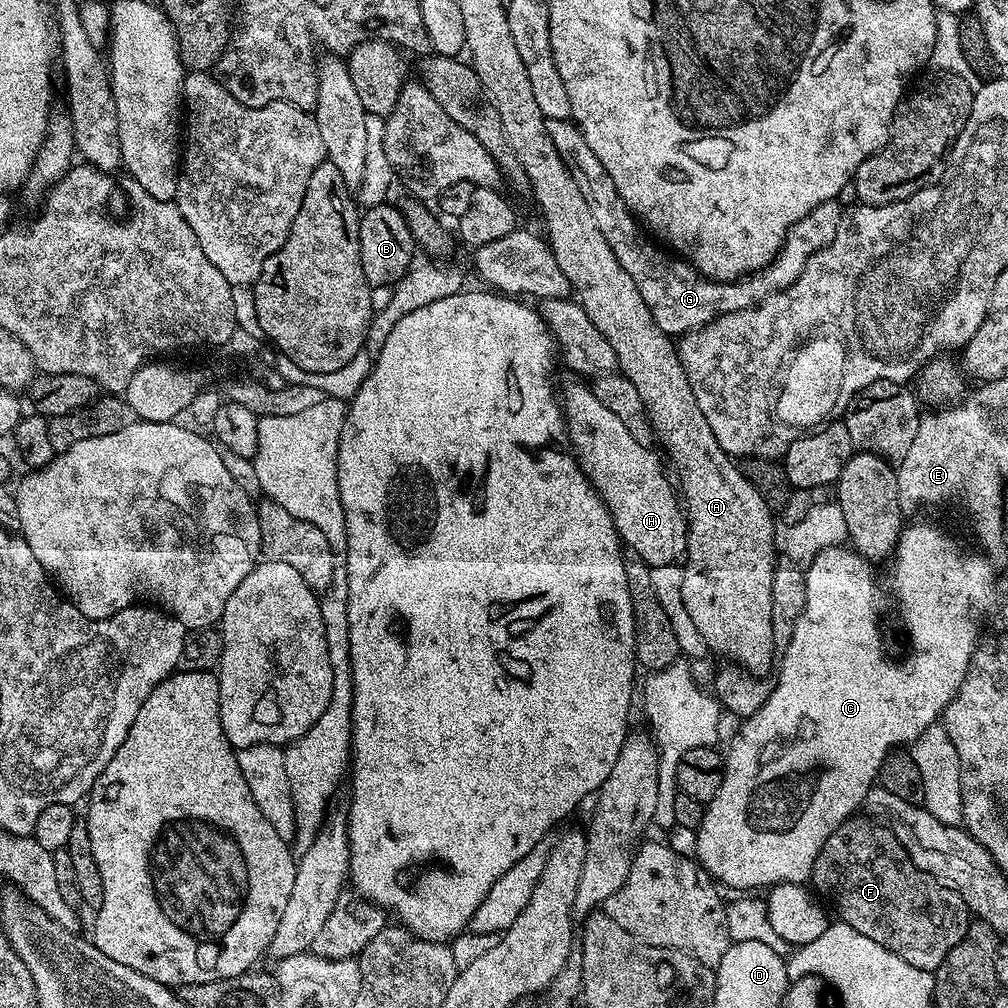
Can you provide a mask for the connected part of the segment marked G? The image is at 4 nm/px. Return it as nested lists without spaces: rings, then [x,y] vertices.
[[[571,119],[548,121],[548,133],[550,142],[554,142],[558,154],[562,154],[562,162],[566,162],[572,177],[586,194],[594,222],[598,222],[598,230],[602,230],[606,242],[610,242],[614,258],[618,258],[618,262],[622,262],[622,270],[634,278],[634,286],[638,288],[638,294],[642,294],[642,302],[646,302],[650,308],[654,322],[658,322],[660,329],[673,338],[679,338],[685,332],[693,332],[696,328],[704,328],[725,312],[739,312],[742,308],[753,307],[754,302],[788,288],[802,274],[806,262],[810,262],[814,253],[825,248],[834,234],[838,234],[841,201],[827,200],[822,202],[822,206],[814,206],[806,218],[802,218],[788,231],[779,254],[765,268],[739,280],[709,280],[679,255],[668,250],[659,252],[655,248],[657,245],[642,231],[626,202],[622,202],[618,190],[614,190],[614,182],[610,182],[610,174],[606,174],[602,162],[594,158],[590,146],[586,146],[586,138],[582,138],[579,128]]]

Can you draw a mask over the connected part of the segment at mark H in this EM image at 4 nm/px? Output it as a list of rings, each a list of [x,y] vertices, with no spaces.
[[[568,379],[572,380],[565,382],[564,392],[562,388],[564,426],[568,433],[568,444],[576,457],[576,461],[580,463],[580,469],[583,470],[597,494],[601,496],[604,504],[610,510],[612,521],[621,541],[627,547],[633,548],[651,567],[677,563],[685,555],[686,544],[681,533],[680,536],[676,533],[679,528],[680,531],[682,528],[681,521],[680,524],[676,521],[679,516],[681,519],[682,512],[678,507],[678,492],[673,481],[670,476],[670,481],[668,481],[668,476],[664,473],[659,458],[654,454],[655,451],[652,448],[642,446],[642,442],[638,442],[634,438],[634,434],[630,434],[630,430],[626,430],[625,424],[618,419],[618,414],[606,410],[606,406],[602,406],[602,402],[598,402],[595,391],[589,385],[587,388],[584,385],[587,383],[583,379]]]

